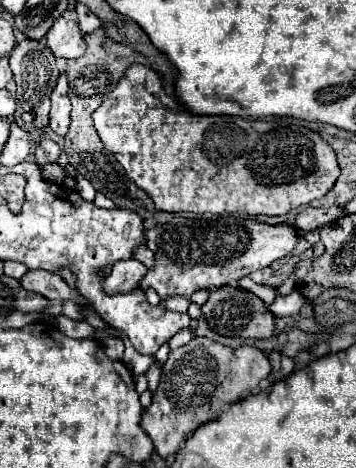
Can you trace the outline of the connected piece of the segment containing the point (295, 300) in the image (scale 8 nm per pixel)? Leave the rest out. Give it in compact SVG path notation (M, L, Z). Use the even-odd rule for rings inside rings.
M292 290L288 296L278 296L272 306L270 306L270 312L274 312L274 316L282 318L282 316L294 316L300 312L302 304L304 304L304 296L298 292L298 290Z

